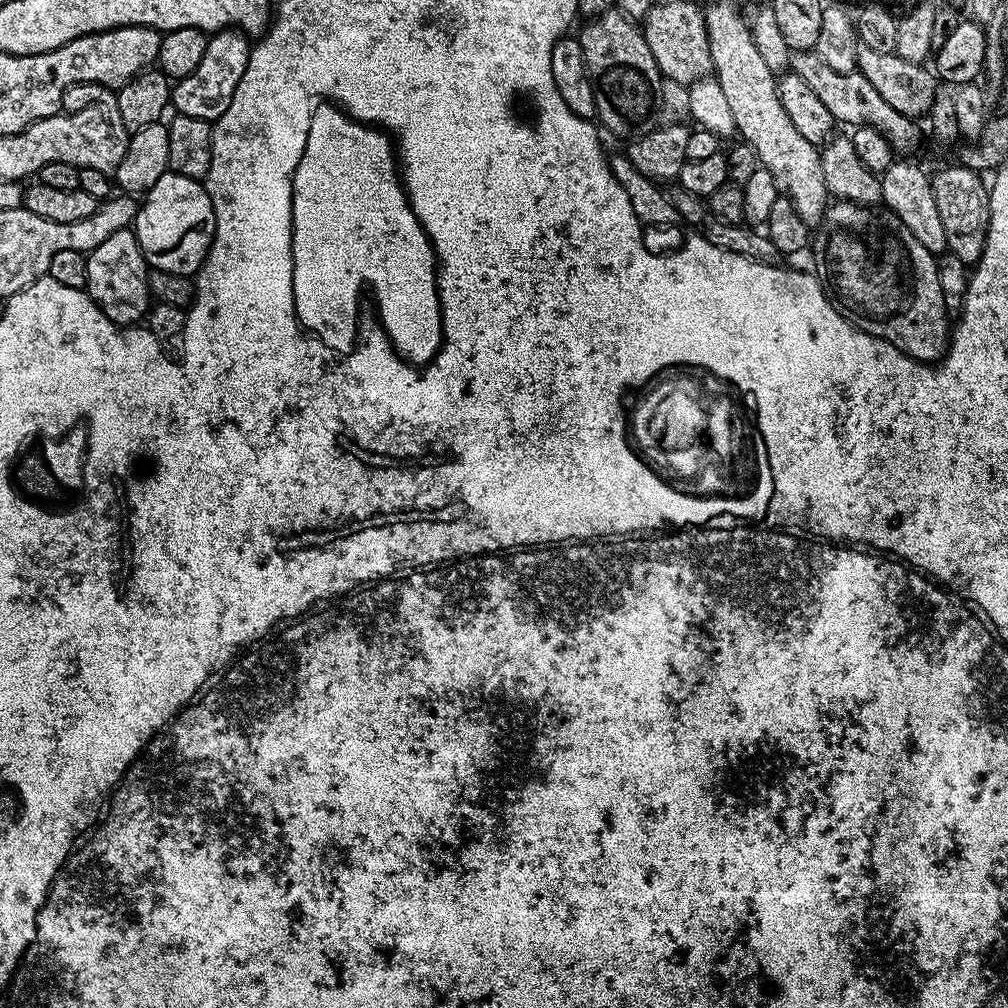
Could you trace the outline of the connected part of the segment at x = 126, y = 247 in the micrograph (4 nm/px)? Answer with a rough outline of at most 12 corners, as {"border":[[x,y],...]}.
{"border":[[131,227],[87,253],[87,295],[136,326],[150,307],[148,262]]}

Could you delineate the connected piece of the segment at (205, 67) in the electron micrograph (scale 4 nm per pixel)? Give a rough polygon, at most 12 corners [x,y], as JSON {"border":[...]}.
{"border":[[221,30],[171,107],[215,122],[242,82],[250,40]]}

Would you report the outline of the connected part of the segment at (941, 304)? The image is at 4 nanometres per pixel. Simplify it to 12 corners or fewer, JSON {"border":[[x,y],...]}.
{"border":[[829,203],[814,275],[915,360],[950,343],[938,260],[892,212]]}

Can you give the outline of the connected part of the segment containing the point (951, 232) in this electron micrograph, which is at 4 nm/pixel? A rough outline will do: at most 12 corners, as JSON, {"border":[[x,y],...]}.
{"border":[[971,168],[931,177],[947,251],[974,266],[989,189]]}

